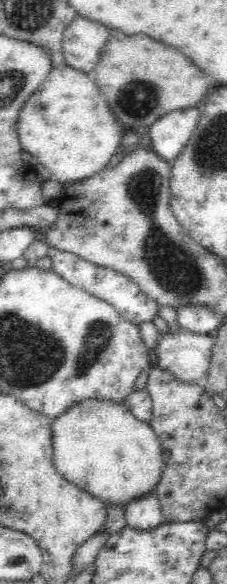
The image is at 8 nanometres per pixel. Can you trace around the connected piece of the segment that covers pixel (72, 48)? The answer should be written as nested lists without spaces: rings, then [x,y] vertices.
[[[75,17],[75,20],[68,23],[62,38],[62,55],[66,64],[77,71],[93,75],[109,32],[99,22]]]

